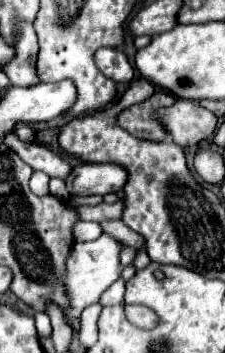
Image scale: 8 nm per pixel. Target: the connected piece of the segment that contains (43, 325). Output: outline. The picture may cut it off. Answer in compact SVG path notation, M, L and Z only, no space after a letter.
M35 314L35 322L37 322L37 332L39 332L39 336L44 337L51 335L52 327L47 314Z

